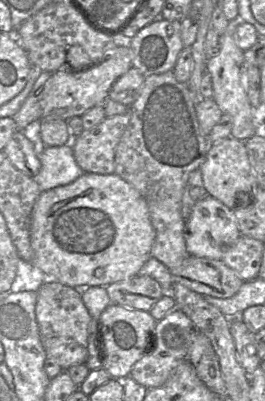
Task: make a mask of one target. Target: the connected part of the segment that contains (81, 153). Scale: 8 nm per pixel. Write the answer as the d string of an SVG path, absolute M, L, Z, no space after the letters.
M129 110L124 114L106 117L90 130L73 137L69 145L77 164L84 173L109 175L115 173L117 145L129 124Z

